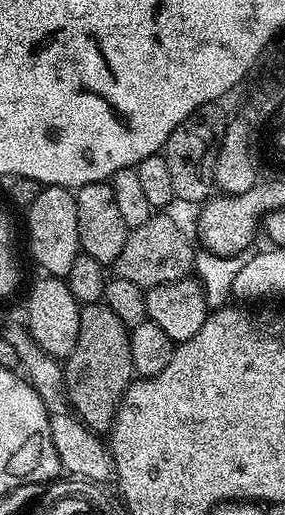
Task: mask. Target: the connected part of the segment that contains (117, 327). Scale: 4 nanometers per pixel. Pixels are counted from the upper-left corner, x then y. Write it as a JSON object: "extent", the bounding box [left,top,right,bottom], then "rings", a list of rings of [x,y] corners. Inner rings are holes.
{"extent":[64,302,135,431],"rings":[[[102,302],[82,306],[80,312],[80,336],[76,336],[76,348],[64,360],[64,389],[70,409],[89,430],[109,431],[131,382],[135,381],[130,347],[130,330],[112,308]]]}

